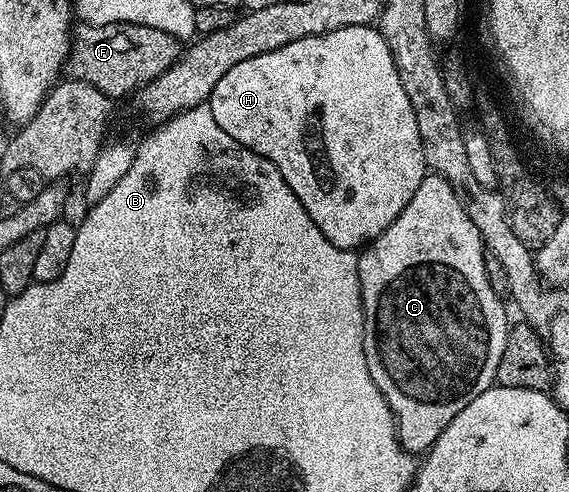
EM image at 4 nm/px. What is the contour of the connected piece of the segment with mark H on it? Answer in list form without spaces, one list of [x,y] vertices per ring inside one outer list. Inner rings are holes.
[[[373,25],[343,27],[339,31],[327,31],[323,35],[295,39],[295,43],[287,43],[275,51],[255,55],[255,59],[243,59],[243,63],[235,63],[235,67],[231,67],[231,71],[227,71],[227,75],[223,75],[219,83],[215,83],[215,91],[209,96],[207,104],[215,123],[219,123],[219,127],[223,127],[223,131],[227,131],[227,135],[231,135],[235,143],[243,143],[243,147],[255,151],[255,155],[263,155],[263,159],[275,163],[279,175],[283,175],[287,187],[291,187],[299,203],[303,203],[315,227],[319,227],[319,231],[323,231],[323,235],[327,235],[327,239],[331,239],[331,243],[335,243],[335,247],[340,249],[357,251],[379,235],[383,235],[383,231],[387,231],[387,227],[391,227],[391,223],[399,219],[403,207],[411,203],[411,195],[419,191],[419,183],[423,183],[427,175],[423,143],[419,143],[419,126],[415,124],[415,111],[411,111],[411,99],[407,99],[403,83],[399,83],[395,59],[383,39],[380,28]]]

